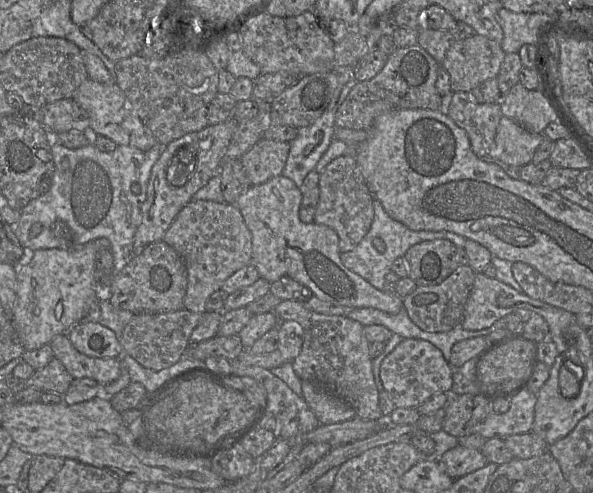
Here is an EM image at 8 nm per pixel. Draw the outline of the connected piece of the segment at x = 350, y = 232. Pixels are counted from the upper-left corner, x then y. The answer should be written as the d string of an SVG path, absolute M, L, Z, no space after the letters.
M340 156L331 161L320 174L320 198L314 222L326 225L339 237L339 251L352 251L369 232L374 219L373 195L353 156Z

